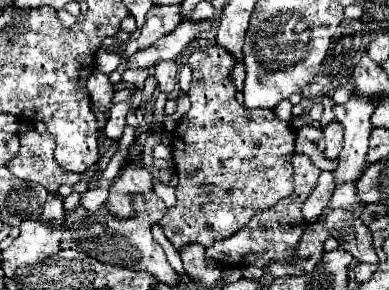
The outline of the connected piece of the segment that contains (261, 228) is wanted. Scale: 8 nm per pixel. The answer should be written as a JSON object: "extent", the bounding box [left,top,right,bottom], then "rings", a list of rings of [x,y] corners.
{"extent":[206,155,318,269],"rings":[[[294,155],[292,157],[294,165],[294,193],[272,209],[267,209],[256,213],[245,227],[237,231],[230,237],[217,241],[206,249],[206,255],[210,259],[220,261],[224,267],[242,267],[242,265],[254,265],[260,269],[266,269],[270,263],[280,261],[280,263],[292,263],[296,255],[296,245],[302,237],[302,231],[296,231],[298,225],[304,223],[302,217],[302,203],[310,197],[310,193],[316,187],[318,181],[318,167],[306,157],[306,155]]]}

